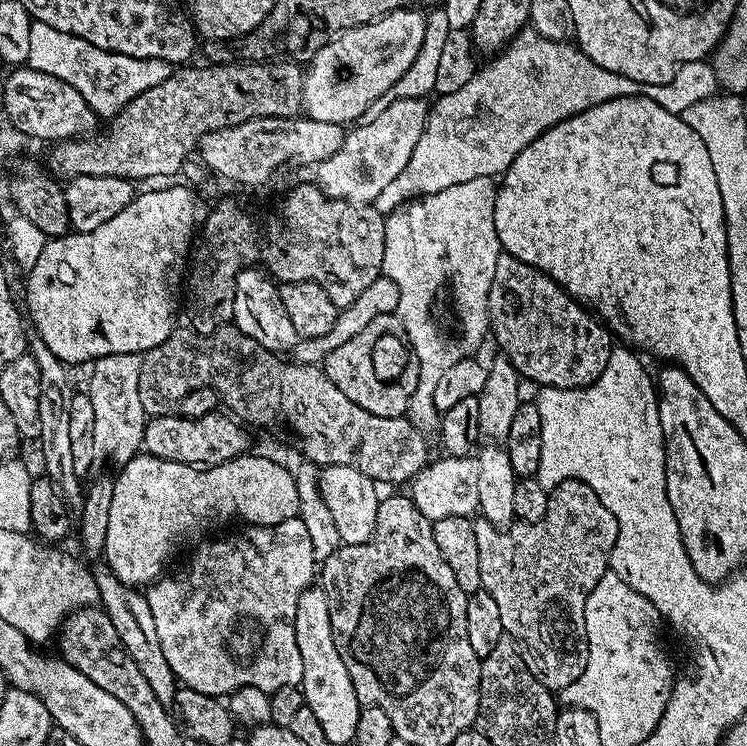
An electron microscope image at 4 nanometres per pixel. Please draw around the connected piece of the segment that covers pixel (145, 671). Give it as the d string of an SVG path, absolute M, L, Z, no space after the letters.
M100 562L94 568L98 590L100 591L100 604L104 613L114 622L114 630L118 630L118 638L122 646L134 658L138 670L142 670L142 678L150 682L150 690L154 690L154 698L166 706L176 703L176 690L178 681L174 670L170 670L170 662L166 662L166 654L162 654L162 642L158 642L158 630L154 626L154 614L150 614L147 595L140 596L135 587L123 584L115 574L108 569L108 565Z

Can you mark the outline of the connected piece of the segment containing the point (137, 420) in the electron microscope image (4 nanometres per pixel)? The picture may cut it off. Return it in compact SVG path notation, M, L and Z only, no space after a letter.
M139 353L104 355L93 361L91 368L86 391L94 409L94 452L99 459L108 458L123 466L125 462L139 455L148 421L138 393L141 355Z

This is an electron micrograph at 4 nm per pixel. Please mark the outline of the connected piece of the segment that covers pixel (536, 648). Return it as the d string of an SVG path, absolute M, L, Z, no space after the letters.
M567 480L549 491L546 514L538 522L513 522L503 529L480 518L474 523L474 535L478 537L478 559L482 569L480 587L498 602L502 626L509 637L517 640L515 643L522 649L525 666L549 690L570 686L582 670L586 670L586 598L590 598L590 590L594 590L610 570L608 559L618 538L618 522L614 514L602 506L600 495L589 484Z

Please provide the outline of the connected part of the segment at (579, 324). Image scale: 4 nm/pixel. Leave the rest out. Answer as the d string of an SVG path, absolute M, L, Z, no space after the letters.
M501 251L494 266L494 282L490 282L488 327L491 339L496 339L499 351L514 366L525 381L533 380L540 388L585 388L606 370L614 347L614 337L607 324L585 309L561 284L554 282L542 270Z

